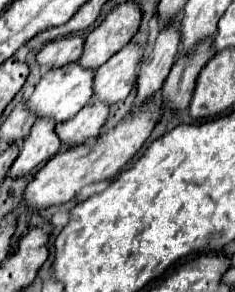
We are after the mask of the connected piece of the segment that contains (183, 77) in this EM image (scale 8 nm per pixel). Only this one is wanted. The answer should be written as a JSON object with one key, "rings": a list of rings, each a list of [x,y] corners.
{"rings":[[[211,39],[203,41],[195,53],[191,55],[181,55],[169,77],[165,79],[165,85],[161,89],[161,99],[163,99],[163,109],[169,109],[173,113],[183,111],[189,107],[191,93],[195,89],[195,79],[201,71],[201,67],[211,59]]]}

